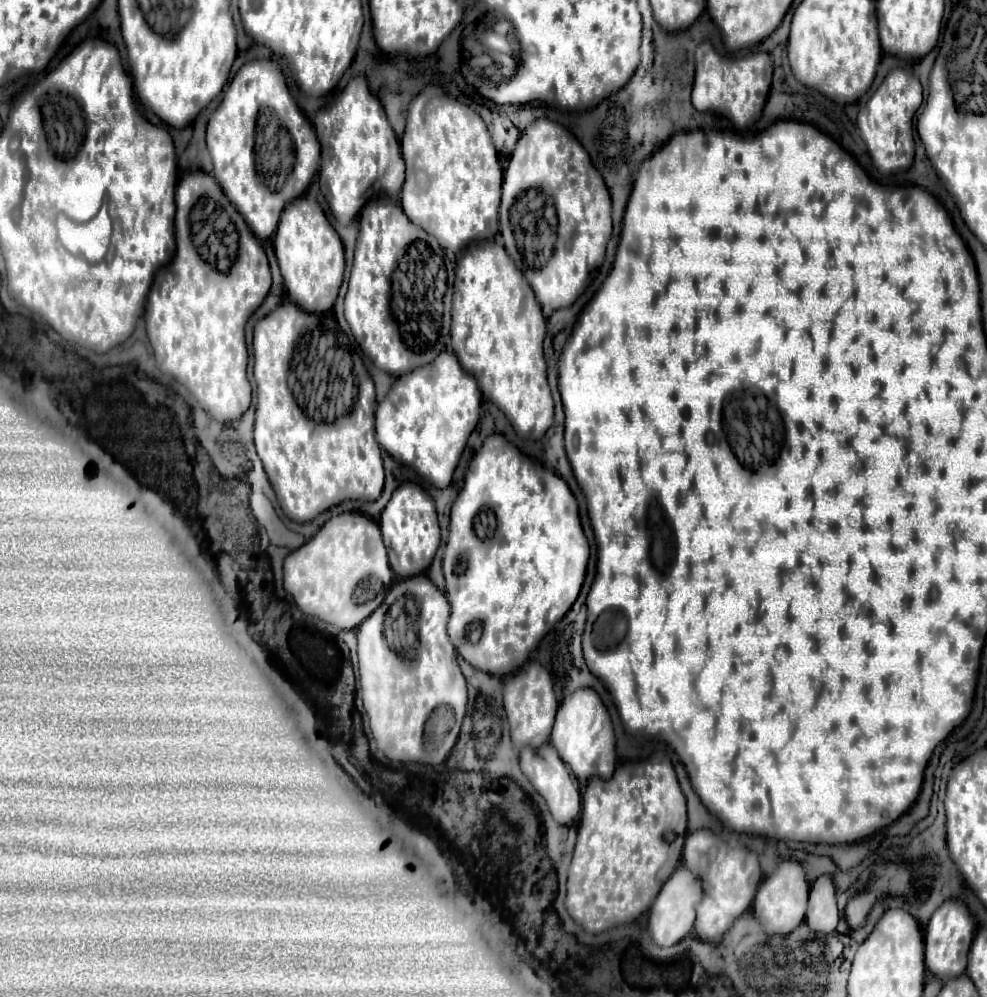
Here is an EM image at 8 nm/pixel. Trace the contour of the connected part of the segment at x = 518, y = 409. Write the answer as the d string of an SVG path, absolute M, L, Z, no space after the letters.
M494 240L470 244L456 264L452 302L452 348L460 364L476 376L482 394L492 400L524 438L542 438L554 420L554 402L546 382L542 342L546 318L524 274Z

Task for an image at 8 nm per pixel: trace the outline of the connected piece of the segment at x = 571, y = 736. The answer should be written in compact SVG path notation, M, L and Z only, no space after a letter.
M580 688L572 692L558 708L556 722L552 728L550 744L556 746L564 762L572 768L580 782L586 782L592 776L610 778L616 768L616 746L614 730L606 706L592 688Z

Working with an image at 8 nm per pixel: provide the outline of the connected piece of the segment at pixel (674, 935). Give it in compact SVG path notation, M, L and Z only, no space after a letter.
M680 864L668 878L668 882L662 886L660 894L656 896L656 902L650 908L648 930L658 946L672 946L692 932L696 920L696 906L700 904L702 896L704 896L702 878L696 876L692 870L688 870L684 864Z

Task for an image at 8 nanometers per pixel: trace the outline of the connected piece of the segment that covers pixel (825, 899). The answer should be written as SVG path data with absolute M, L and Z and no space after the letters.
M830 874L820 876L810 888L806 922L816 932L830 934L838 924L838 906L836 906L836 888Z

